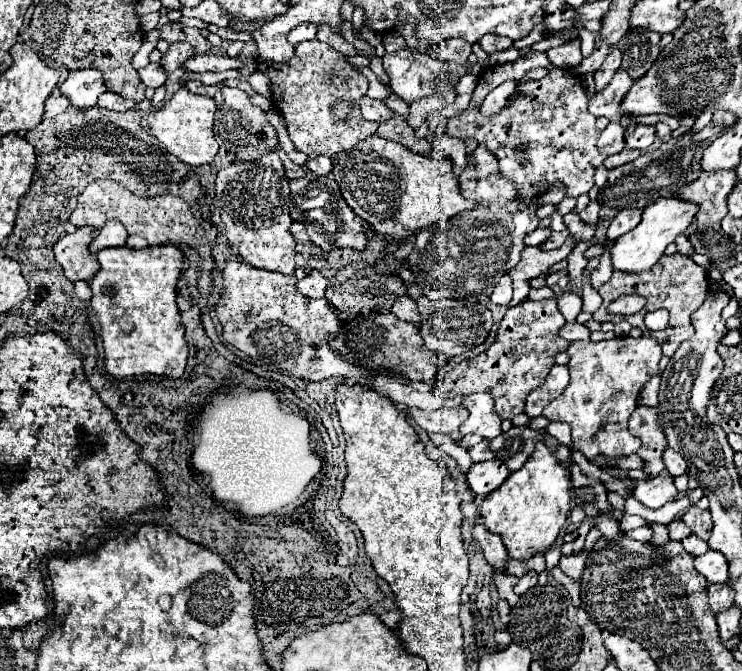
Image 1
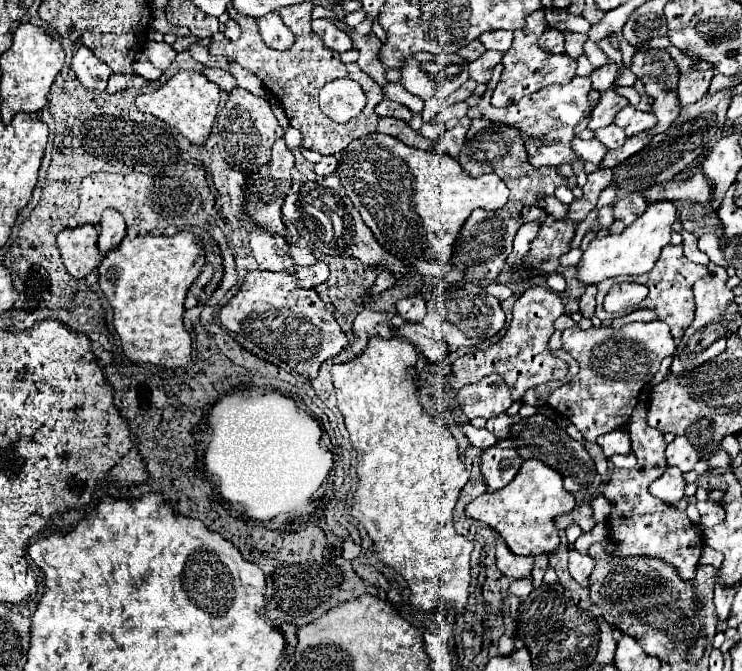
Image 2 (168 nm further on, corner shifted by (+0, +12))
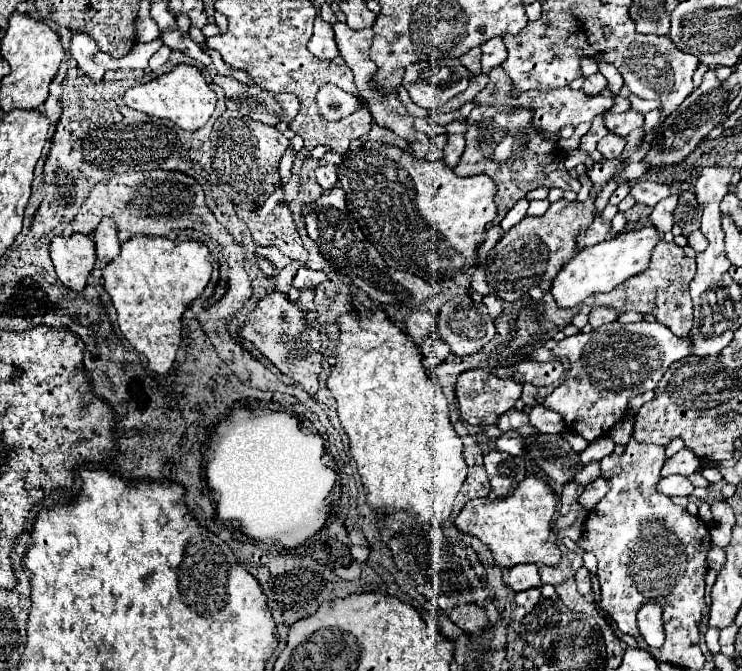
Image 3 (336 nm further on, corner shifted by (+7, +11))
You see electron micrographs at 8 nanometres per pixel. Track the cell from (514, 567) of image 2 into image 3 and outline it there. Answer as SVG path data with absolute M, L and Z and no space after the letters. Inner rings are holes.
M517 565L515 569L503 569L503 575L507 585L515 589L515 593L543 585L537 565Z

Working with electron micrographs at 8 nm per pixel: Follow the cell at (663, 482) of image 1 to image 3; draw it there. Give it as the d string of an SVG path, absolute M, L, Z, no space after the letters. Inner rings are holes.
M671 475L671 477L661 479L659 485L657 485L657 489L659 489L659 493L663 493L667 497L675 497L675 495L689 497L695 487L691 485L691 481L687 477L683 477L683 475Z

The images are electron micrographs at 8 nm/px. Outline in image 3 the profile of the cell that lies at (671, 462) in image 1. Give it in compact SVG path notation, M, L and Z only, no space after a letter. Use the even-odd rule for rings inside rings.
M681 449L679 453L675 453L673 457L669 457L661 469L661 475L663 477L669 477L669 475L691 475L699 469L701 465L701 459L691 451L691 449Z

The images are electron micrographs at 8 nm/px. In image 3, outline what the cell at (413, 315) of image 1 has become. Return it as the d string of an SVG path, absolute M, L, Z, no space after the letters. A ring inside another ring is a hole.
M425 311L425 313L413 313L407 317L407 333L415 339L415 343L421 343L425 337L429 337L437 329L437 315Z

